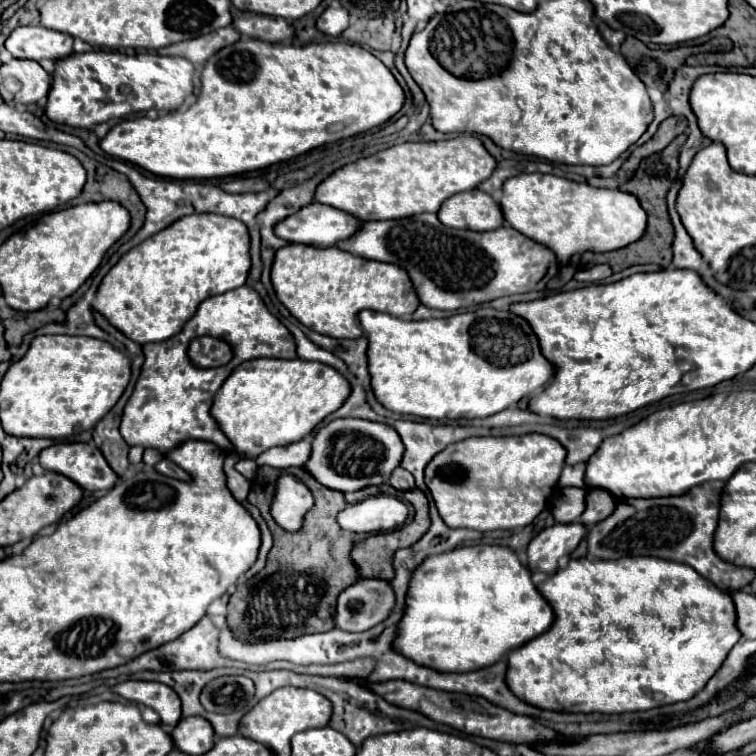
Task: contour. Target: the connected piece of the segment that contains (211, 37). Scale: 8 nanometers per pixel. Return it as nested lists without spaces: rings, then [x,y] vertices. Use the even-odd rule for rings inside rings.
[[[226,26],[226,28],[214,30],[214,32],[206,34],[206,36],[198,36],[198,38],[192,38],[192,40],[184,40],[184,42],[160,48],[158,54],[182,56],[182,58],[186,58],[186,60],[190,60],[194,64],[204,64],[214,52],[218,52],[220,48],[230,46],[230,44],[234,44],[238,40],[240,40],[240,34],[232,26]]]

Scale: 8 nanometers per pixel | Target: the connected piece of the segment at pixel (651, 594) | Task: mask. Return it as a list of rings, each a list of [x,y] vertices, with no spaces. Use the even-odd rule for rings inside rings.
[[[646,556],[618,560],[578,558],[536,588],[552,606],[556,618],[544,634],[508,652],[506,684],[522,702],[540,710],[624,714],[686,702],[706,686],[740,640],[730,594],[720,592],[694,568],[678,562]]]

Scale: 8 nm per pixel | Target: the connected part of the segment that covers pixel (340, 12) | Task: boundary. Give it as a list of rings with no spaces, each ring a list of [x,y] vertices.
[[[326,8],[316,28],[328,36],[340,36],[348,28],[348,12],[344,8]]]

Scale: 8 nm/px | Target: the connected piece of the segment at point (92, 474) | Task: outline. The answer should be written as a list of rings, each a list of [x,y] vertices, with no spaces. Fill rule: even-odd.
[[[54,444],[50,448],[44,448],[38,458],[44,470],[62,474],[88,492],[110,490],[118,482],[118,476],[114,476],[102,452],[98,452],[94,444]]]

